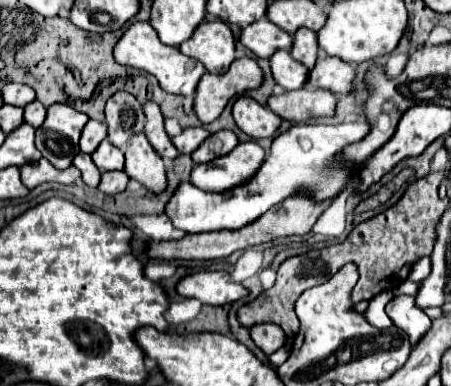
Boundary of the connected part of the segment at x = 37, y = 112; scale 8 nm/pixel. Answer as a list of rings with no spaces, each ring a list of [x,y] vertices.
[[[32,101],[30,105],[24,107],[24,121],[30,123],[32,127],[40,127],[46,117],[46,107],[40,101]]]

